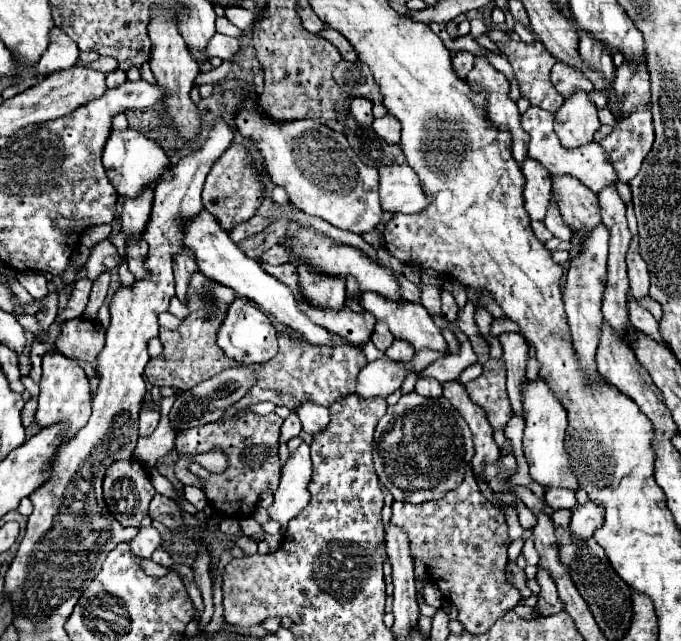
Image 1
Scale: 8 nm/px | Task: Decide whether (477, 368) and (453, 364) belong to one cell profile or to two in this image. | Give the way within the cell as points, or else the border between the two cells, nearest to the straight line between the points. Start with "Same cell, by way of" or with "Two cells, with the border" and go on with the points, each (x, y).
Two cells, with the border (458, 380), (461, 373), (466, 368), (470, 367), (471, 365), (474, 365), (477, 362)

